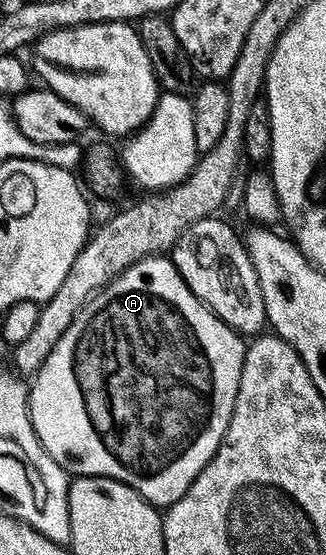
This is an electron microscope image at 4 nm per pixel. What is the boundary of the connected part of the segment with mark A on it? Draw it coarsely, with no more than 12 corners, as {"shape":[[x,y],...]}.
{"shape":[[147,256],[79,310],[29,417],[74,477],[173,504],[246,341]]}

